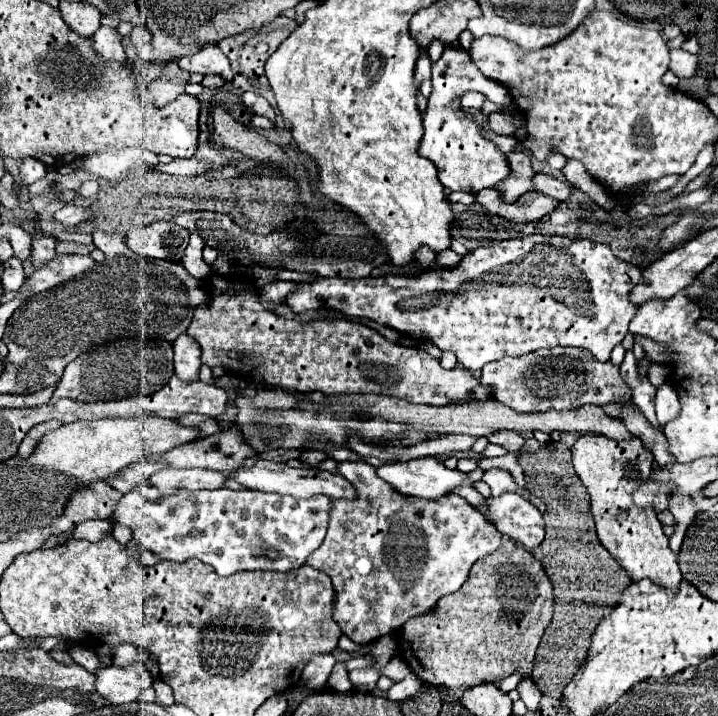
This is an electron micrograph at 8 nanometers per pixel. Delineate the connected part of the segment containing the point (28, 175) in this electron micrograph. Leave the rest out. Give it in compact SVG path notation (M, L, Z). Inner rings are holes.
M25 158L23 160L23 184L31 186L37 180L41 180L47 174L47 166L35 158Z

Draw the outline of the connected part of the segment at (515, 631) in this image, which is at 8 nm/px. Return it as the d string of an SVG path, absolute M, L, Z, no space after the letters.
M505 538L495 554L475 562L467 582L459 592L443 596L433 614L415 616L403 626L401 646L413 650L413 654L405 654L405 662L423 682L433 686L475 686L493 682L495 678L507 678L517 670L529 676L535 650L547 624L551 622L551 616L553 586L541 562L529 550L523 550L523 546L519 546L515 540Z

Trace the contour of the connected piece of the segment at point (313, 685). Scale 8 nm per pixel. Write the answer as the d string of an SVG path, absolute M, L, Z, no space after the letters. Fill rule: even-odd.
M331 654L323 656L323 658L315 658L315 662L309 662L303 670L303 684L309 688L309 690L319 690L327 684L327 678L331 674L335 666L335 658Z

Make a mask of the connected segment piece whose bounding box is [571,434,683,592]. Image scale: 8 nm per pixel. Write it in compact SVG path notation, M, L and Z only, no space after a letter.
M583 434L573 444L571 454L573 468L591 496L591 512L597 512L599 516L599 542L611 552L633 582L649 578L661 588L679 592L683 574L669 550L661 522L651 508L637 508L633 504L633 492L643 486L653 472L651 452L645 450L639 438L617 442L601 434Z

